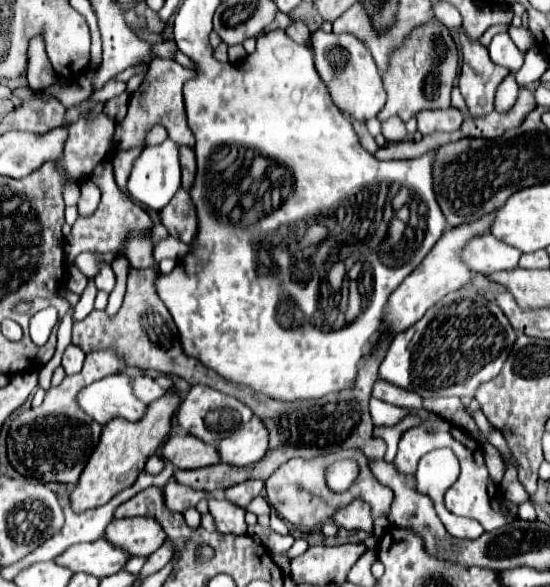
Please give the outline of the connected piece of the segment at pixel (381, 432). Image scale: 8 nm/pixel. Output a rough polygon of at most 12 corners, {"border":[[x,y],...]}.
{"border":[[406,417],[396,427],[374,427],[373,436],[386,443],[384,461],[392,463],[406,427],[420,417]]}

